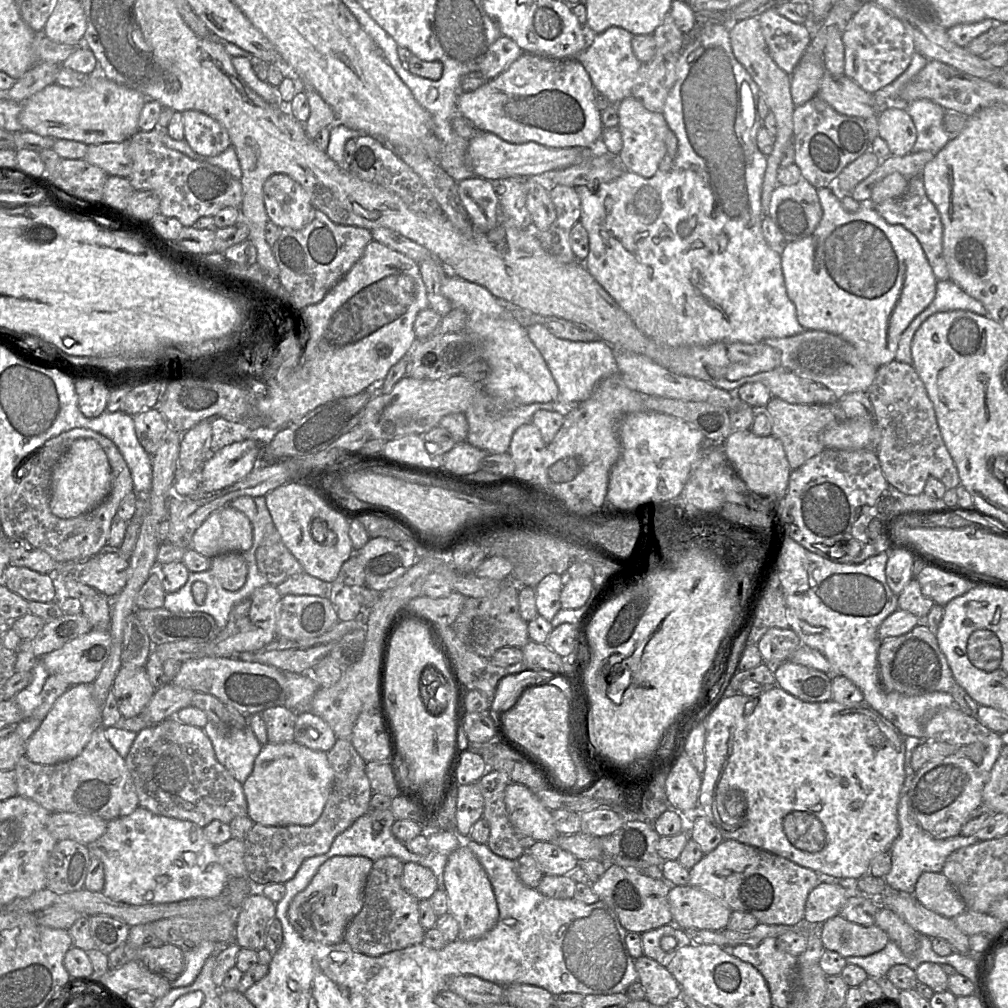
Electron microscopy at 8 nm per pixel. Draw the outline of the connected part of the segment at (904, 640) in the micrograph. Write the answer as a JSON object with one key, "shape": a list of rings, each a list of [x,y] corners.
{"shape":[[[924,622],[910,632],[885,638],[878,650],[879,678],[887,691],[908,696],[921,696],[932,692],[950,693],[957,684],[947,659],[941,651],[936,634]]]}

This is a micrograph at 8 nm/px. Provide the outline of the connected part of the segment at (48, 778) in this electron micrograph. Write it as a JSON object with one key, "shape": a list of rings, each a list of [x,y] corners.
{"shape":[[[103,727],[97,728],[82,752],[71,760],[41,765],[22,756],[13,769],[17,795],[33,800],[50,813],[72,812],[98,816],[105,821],[131,814],[139,806],[132,777],[125,759],[112,747],[103,731]]]}

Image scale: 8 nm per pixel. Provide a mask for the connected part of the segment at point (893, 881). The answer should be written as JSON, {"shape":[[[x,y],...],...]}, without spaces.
{"shape":[[[905,784],[898,803],[900,833],[890,848],[891,869],[883,879],[889,886],[896,890],[914,894],[917,880],[922,873],[941,873],[945,860],[952,852],[959,848],[972,845],[978,842],[978,840],[974,835],[967,837],[958,835],[948,839],[934,838],[931,834],[923,830],[913,818],[911,807],[909,806],[909,797],[904,791],[904,788]]]}

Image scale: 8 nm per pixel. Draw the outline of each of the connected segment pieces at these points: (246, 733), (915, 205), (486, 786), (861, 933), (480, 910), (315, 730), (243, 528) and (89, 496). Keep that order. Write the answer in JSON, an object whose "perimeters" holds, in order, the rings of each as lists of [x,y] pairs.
{"perimeters":[[[[208,722],[203,731],[212,744],[217,761],[234,779],[243,784],[251,774],[254,761],[263,746],[249,725],[243,729],[231,728],[228,733],[221,733]]],[[[916,175],[909,179],[908,187],[901,196],[888,199],[874,206],[887,223],[902,225],[917,238],[937,281],[949,280],[949,273],[942,252],[942,222],[935,205],[926,195],[921,175]]],[[[488,769],[477,784],[484,799],[482,818],[490,827],[487,845],[494,854],[515,861],[535,841],[518,834],[510,823],[505,805],[505,790],[511,782],[505,772]]],[[[837,915],[821,924],[821,940],[825,949],[848,957],[879,952],[890,938],[877,925],[863,926]]],[[[461,845],[449,855],[443,877],[443,889],[448,900],[448,913],[459,925],[458,939],[476,940],[492,930],[499,917],[493,888],[483,867],[467,846]]],[[[311,712],[299,713],[294,727],[294,742],[311,750],[327,753],[337,741],[331,727]]],[[[226,505],[212,512],[192,535],[190,548],[212,559],[225,553],[243,553],[253,542],[249,519]]],[[[92,439],[75,440],[61,456],[52,471],[51,512],[63,519],[89,512],[107,497],[111,486],[111,468],[102,448]]]]}

